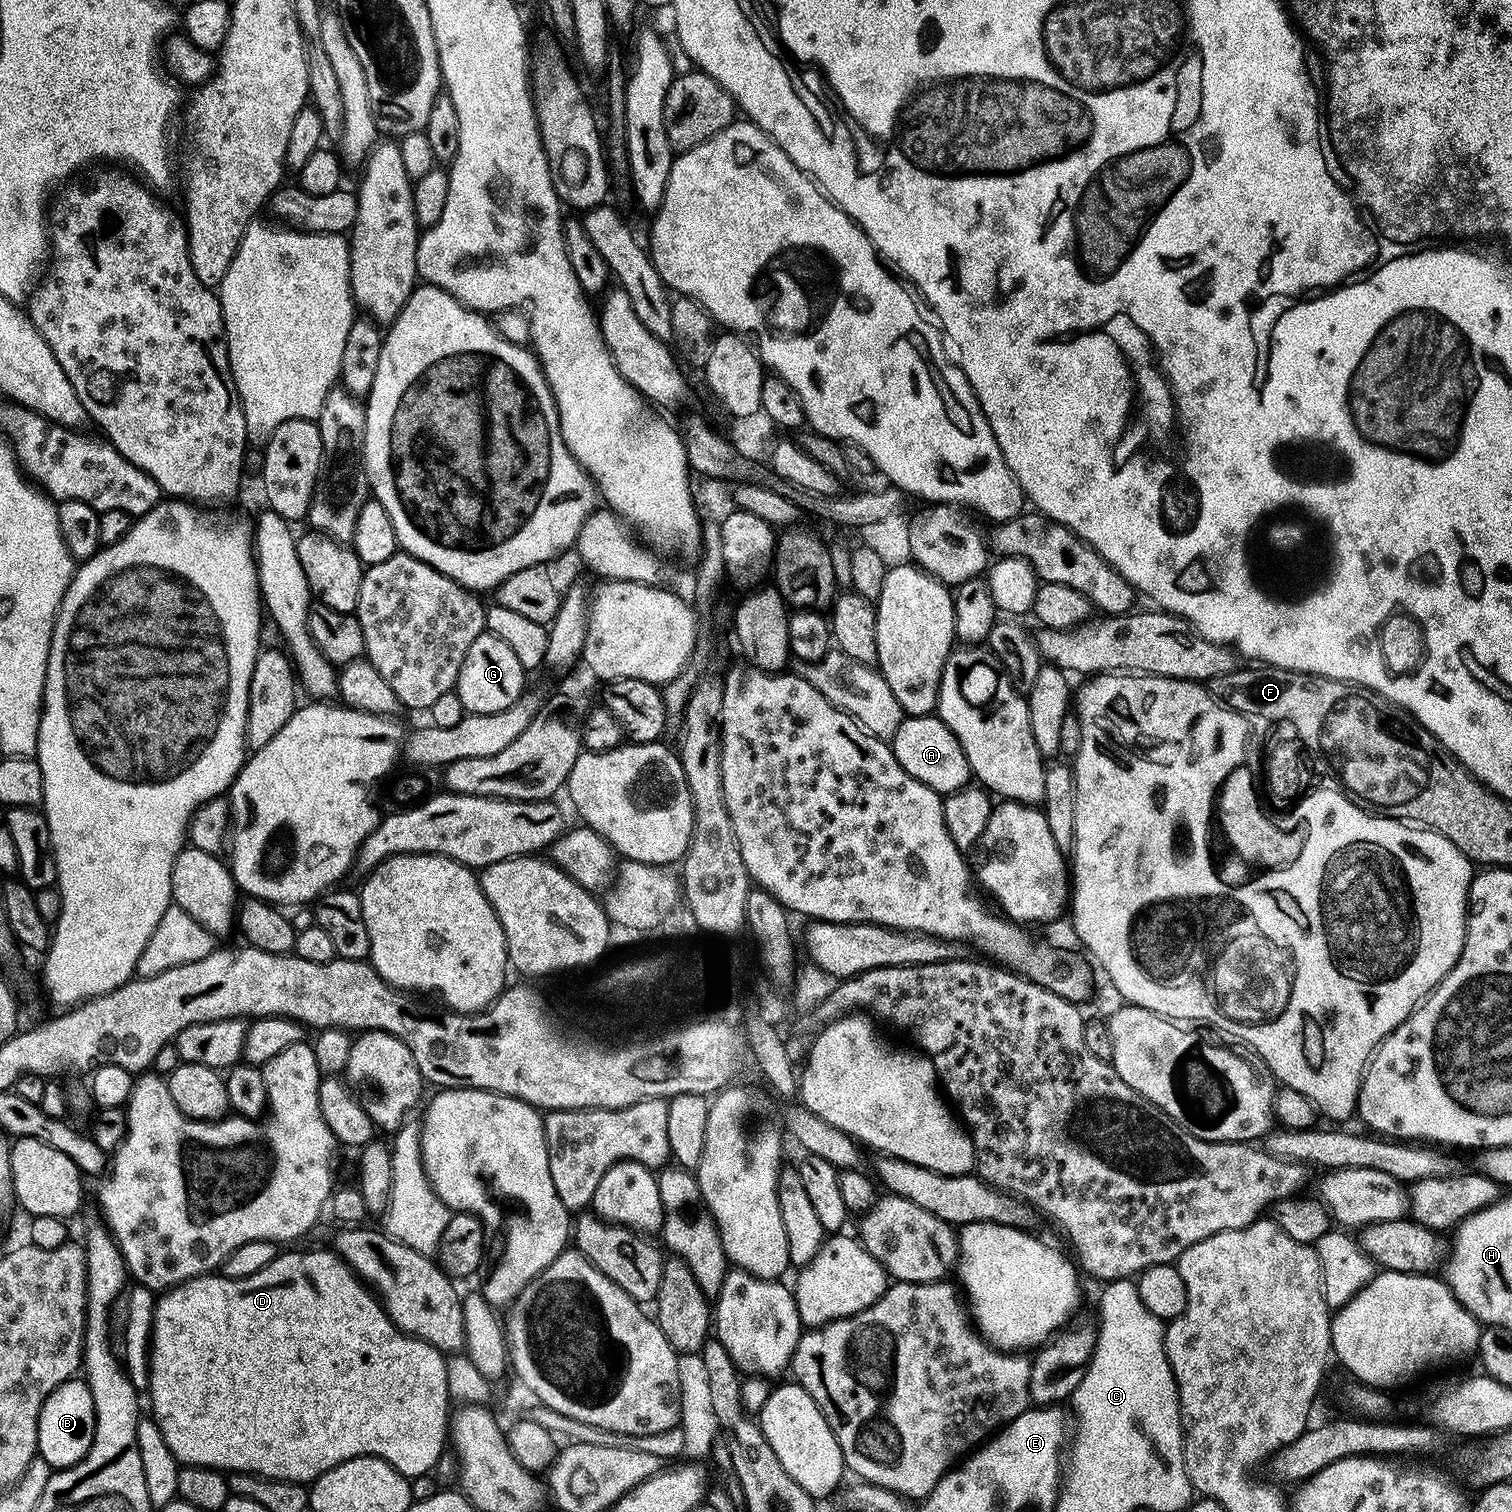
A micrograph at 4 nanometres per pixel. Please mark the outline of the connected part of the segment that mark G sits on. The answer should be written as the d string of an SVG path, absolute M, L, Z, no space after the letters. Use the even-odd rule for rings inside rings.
M486 630L474 638L470 650L466 650L466 662L462 662L454 691L461 699L465 713L494 714L498 710L509 708L526 691L524 676L526 670L522 662L518 662L514 650L510 650L502 638Z

